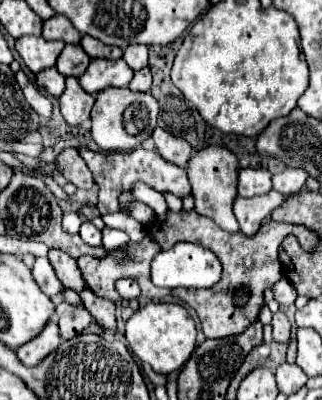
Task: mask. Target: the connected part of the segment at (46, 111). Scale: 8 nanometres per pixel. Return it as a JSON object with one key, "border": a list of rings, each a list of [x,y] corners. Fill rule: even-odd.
{"border":[[[16,71],[16,81],[18,81],[18,85],[20,85],[22,93],[24,93],[24,99],[30,103],[30,107],[32,107],[40,117],[48,119],[50,113],[52,113],[52,103],[46,99],[46,95],[42,95],[42,93],[28,81],[28,77],[24,75],[24,71]]]}

